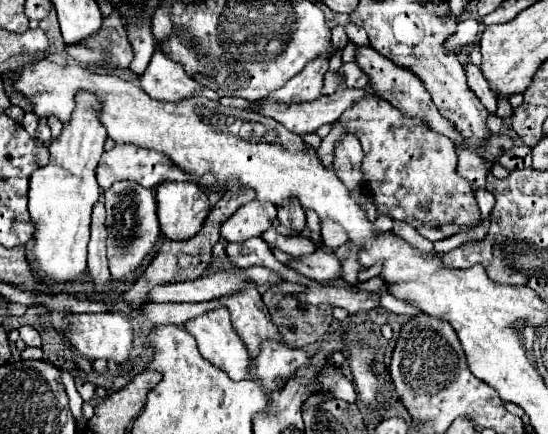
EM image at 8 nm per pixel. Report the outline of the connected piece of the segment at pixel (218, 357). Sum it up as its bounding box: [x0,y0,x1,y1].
[186,308,252,380]

